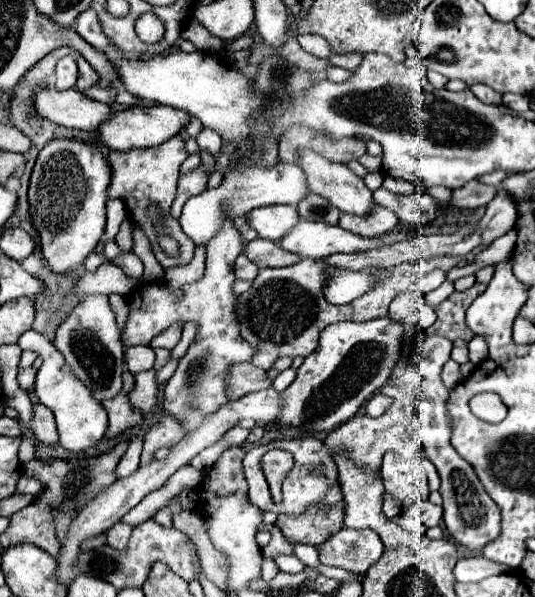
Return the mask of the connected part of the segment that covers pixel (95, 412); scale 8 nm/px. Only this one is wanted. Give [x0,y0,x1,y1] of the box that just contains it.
[18,329,108,453]

